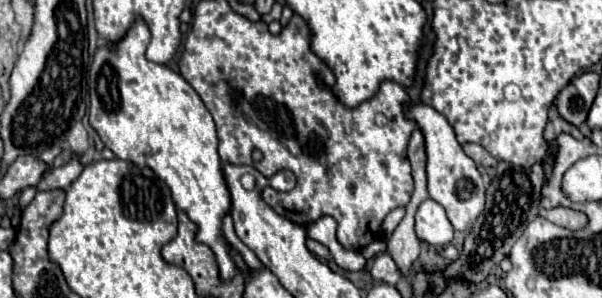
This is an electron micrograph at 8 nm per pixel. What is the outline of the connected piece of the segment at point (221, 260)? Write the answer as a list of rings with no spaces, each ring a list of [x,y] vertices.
[[[138,18],[116,46],[104,46],[96,52],[90,68],[90,126],[98,132],[106,148],[110,148],[118,158],[130,160],[140,168],[154,170],[154,174],[168,184],[176,208],[184,210],[188,218],[198,224],[196,238],[210,246],[210,250],[216,254],[220,280],[230,282],[244,270],[240,270],[234,258],[230,256],[228,240],[222,232],[222,220],[226,214],[230,214],[230,192],[218,156],[218,138],[212,116],[206,110],[204,102],[200,102],[200,96],[192,90],[192,86],[188,86],[188,82],[178,72],[170,70],[168,66],[146,60],[144,52],[148,42],[150,30]]]

